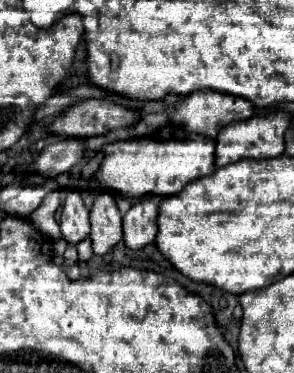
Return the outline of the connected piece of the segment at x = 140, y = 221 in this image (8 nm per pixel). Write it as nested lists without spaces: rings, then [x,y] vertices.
[[[144,196],[124,216],[124,242],[128,248],[138,250],[156,240],[158,234],[158,208],[164,196]]]

